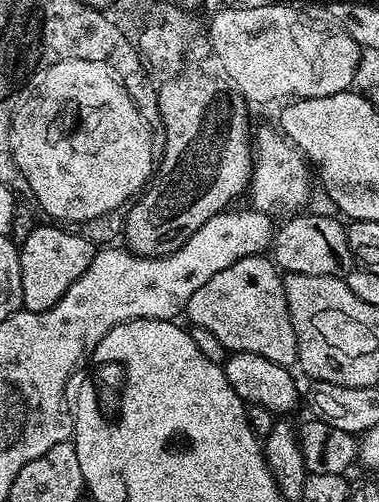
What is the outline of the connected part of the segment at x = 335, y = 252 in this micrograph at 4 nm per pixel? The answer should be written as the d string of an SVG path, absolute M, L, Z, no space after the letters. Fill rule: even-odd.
M301 211L290 216L285 226L276 230L271 242L271 257L280 270L299 275L327 275L344 278L355 262L351 247L347 243L346 226L340 225L333 217L321 213Z

